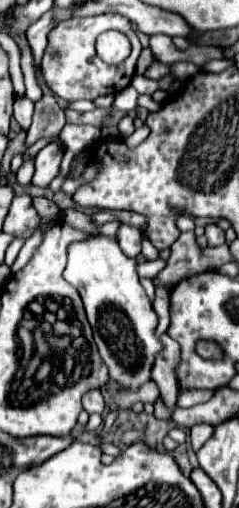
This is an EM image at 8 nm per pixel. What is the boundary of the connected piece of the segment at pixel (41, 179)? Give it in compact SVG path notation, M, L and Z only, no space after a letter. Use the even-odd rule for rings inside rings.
M49 144L35 156L35 176L33 184L49 186L49 182L59 174L63 158L63 148L59 144Z

